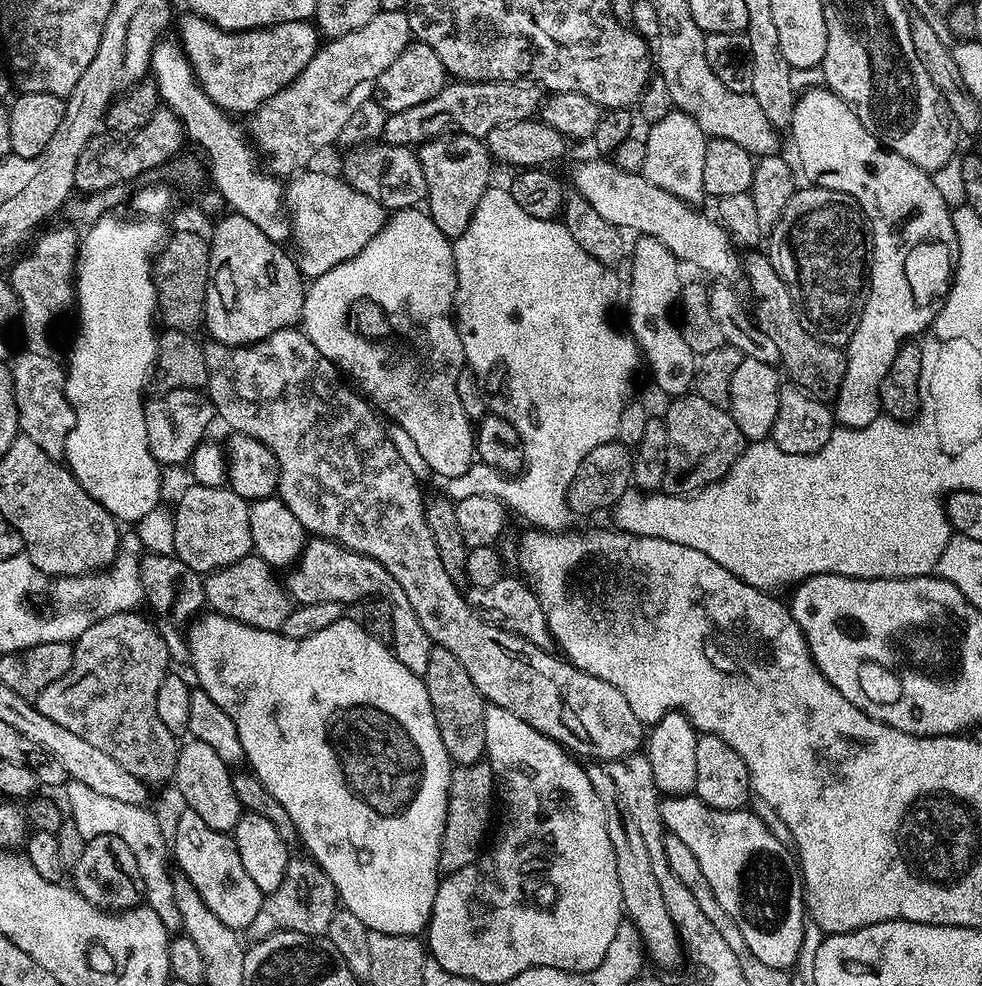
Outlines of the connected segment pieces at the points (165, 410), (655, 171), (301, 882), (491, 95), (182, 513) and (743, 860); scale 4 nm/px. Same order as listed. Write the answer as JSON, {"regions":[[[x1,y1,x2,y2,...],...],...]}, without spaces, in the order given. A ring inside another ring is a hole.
{"regions":[[[168,388,165,393,165,396,156,396,153,400,151,397,144,406,148,445,160,465,187,465,214,421,212,402,203,391,195,388]],[[679,110,668,112,666,118,662,118,657,124,651,125,647,131,648,136,643,137,646,146,646,162,642,173,644,177,650,182,654,182,654,186,662,186,662,190,682,198,687,204,699,205,701,203,699,200,705,199,706,196,702,186,702,170,706,166,706,146,709,137,704,135,704,131,698,126,698,122,694,122,694,118,690,118,690,114]],[[311,858,304,860,289,859,286,874,278,890,265,895,254,922,246,930,249,941,265,940,276,932,297,932,307,936,324,936,330,926,330,920,338,909,338,897,334,882,317,866]],[[456,80,445,83,434,98,410,106,410,110,388,114,382,140,386,144,419,146,445,135,449,131,448,124,453,124,457,133,484,138,498,126,533,119,541,104,541,89,528,82,508,84,505,80]],[[189,483,172,512,174,522,174,556,199,574,217,572,253,551,250,530,250,504,227,486,215,488]],[[694,794,664,796,660,809,665,829,671,835,682,838,682,842,686,842,686,846,694,853,694,858,698,858,698,866,702,866,702,874,706,874,706,882,710,882,714,898,718,898,722,910,734,918,738,930,742,930,742,938,746,938,746,946,750,946,752,953,761,962,766,962,766,966,791,969,797,963,798,950,802,950,806,923,804,877,800,874,800,865,793,849,787,843,784,845,780,841,783,839,771,832,749,810,727,812,711,808]]]}

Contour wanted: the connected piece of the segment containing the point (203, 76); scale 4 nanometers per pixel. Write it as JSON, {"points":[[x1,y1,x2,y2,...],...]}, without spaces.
{"points":[[184,14,178,40,188,56,196,81,218,107,228,114,257,112,278,90,290,86,306,62,314,58,322,37,315,23,307,20,282,22,247,32,228,32,210,23,205,16]]}

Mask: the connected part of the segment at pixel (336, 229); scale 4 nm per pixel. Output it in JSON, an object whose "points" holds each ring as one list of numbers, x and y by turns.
{"points":[[312,171,297,172,283,189,284,206,291,220,291,239,296,240,295,255,300,274,305,278,326,274,326,270,334,270,334,266,354,258,382,230,386,219,386,210,374,198,366,198,366,194,350,187,347,180,328,172]]}

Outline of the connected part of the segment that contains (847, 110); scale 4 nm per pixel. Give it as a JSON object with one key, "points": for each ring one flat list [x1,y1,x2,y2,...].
{"points":[[827,86,819,87,799,93,790,133,792,132,792,144,796,147,796,156,800,159,799,171,802,176,804,171,804,176,808,179,805,181,818,188,850,194,850,198,854,198,863,210,870,229,874,263,870,268,868,297,846,349,846,378,842,378,842,386,834,401,835,423,842,428,861,428,870,426,870,422,882,414,882,378,886,378,886,370,890,370,898,350,903,344,915,341,921,334,927,333,928,327,944,305,954,279,956,235,952,209,942,194,938,194,938,186,934,186,931,175,914,166,914,162,902,158,902,154,883,147,879,140,865,130,862,122,858,122,858,114,854,114,847,102,838,98,838,94,831,92]]}

